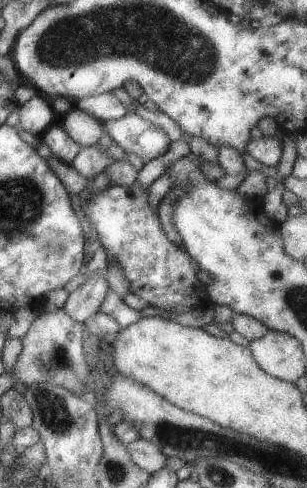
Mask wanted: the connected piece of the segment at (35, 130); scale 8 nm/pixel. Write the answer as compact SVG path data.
M36 93L27 103L20 106L20 120L17 128L30 131L33 135L40 137L45 129L51 126L56 114L49 99L41 93Z

